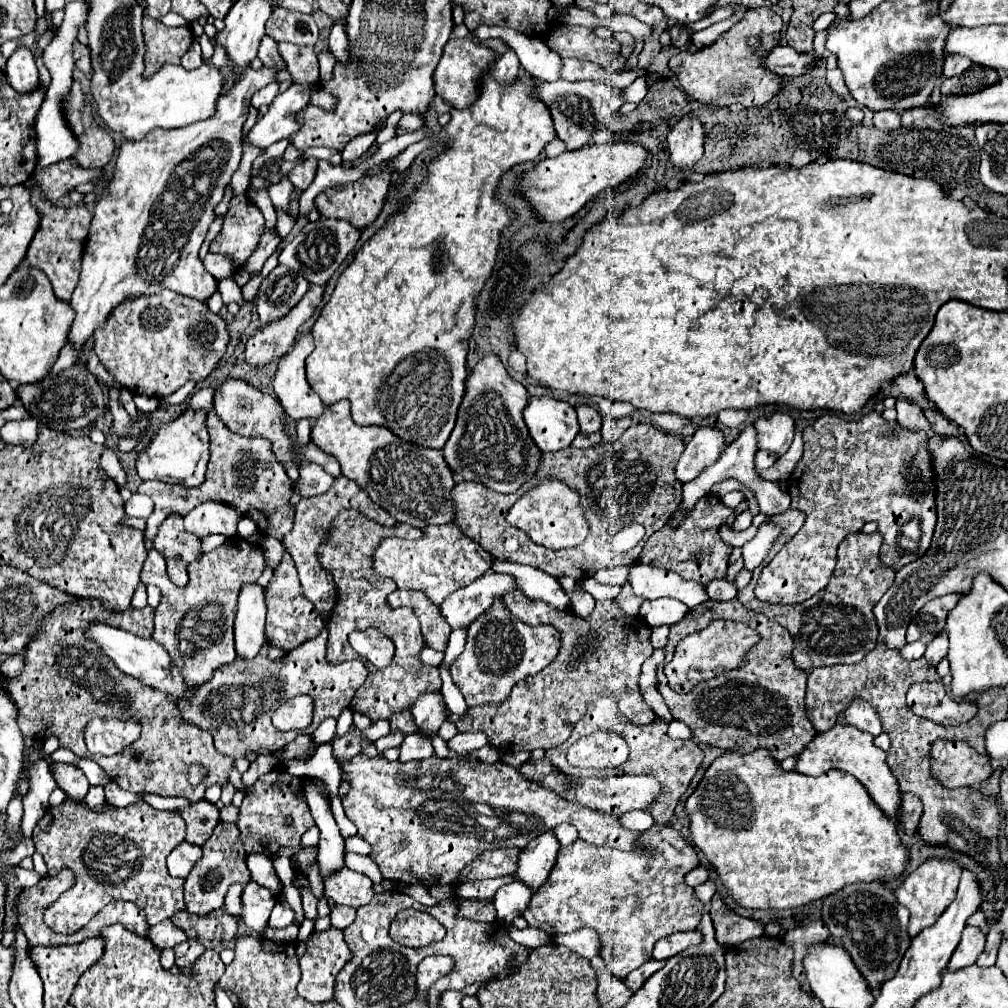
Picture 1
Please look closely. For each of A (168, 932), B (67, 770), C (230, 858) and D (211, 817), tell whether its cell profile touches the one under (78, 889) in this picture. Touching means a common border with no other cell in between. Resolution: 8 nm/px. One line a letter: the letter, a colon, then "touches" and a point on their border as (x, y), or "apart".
A: touches (160, 922)
B: touches (75, 799)
C: touches (183, 894)
D: touches (184, 824)

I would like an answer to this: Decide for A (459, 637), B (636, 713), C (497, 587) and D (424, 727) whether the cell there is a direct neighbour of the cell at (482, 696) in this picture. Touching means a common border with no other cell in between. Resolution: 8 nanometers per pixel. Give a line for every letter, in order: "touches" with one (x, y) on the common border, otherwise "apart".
A: touches (463, 649)
B: touches (512, 686)
C: touches (483, 613)
D: apart

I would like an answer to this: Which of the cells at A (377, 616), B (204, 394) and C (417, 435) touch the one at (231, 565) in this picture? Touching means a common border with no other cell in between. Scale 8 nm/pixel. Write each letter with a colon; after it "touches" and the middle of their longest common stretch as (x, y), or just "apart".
A: apart
B: apart
C: apart

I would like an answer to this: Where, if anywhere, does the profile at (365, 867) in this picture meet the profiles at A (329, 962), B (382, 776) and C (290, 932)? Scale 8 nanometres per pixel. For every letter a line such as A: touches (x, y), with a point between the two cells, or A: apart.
A: apart
B: touches (377, 866)
C: apart

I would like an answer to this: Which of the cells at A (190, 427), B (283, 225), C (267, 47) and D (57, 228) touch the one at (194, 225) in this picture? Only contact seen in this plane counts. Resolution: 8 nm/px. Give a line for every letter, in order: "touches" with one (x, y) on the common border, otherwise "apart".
A: apart
B: apart
C: touches (271, 67)
D: touches (81, 257)

